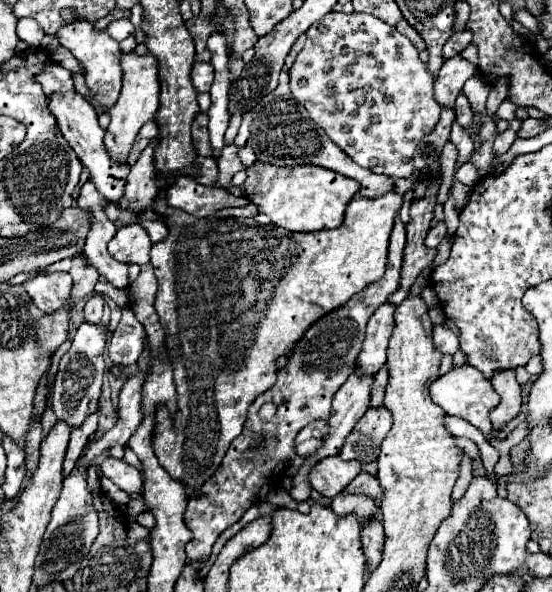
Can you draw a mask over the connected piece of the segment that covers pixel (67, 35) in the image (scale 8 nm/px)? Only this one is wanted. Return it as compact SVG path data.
M78 21L78 23L72 23L72 25L64 25L60 31L58 31L58 41L60 45L64 45L66 49L72 51L72 55L82 63L86 75L86 87L90 89L96 105L102 109L102 111L108 111L114 107L114 103L118 101L118 95L120 95L120 87L122 87L122 69L120 69L120 47L118 43L108 37L108 33L96 33L92 29L92 23L88 21Z

